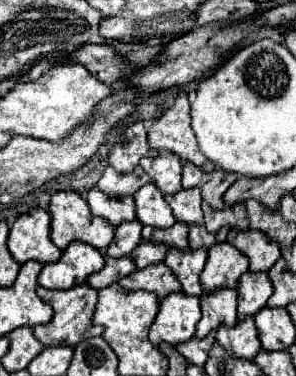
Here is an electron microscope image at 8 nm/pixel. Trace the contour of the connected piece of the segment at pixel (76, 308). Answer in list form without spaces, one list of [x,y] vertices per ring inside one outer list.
[[[79,285],[67,291],[49,291],[49,289],[41,289],[37,287],[37,295],[49,303],[55,311],[53,319],[47,325],[37,325],[33,327],[33,335],[37,337],[37,341],[41,341],[45,347],[75,347],[79,341],[93,337],[91,335],[91,319],[93,319],[93,311],[95,311],[95,303],[97,303],[97,291],[89,289],[89,285]]]

